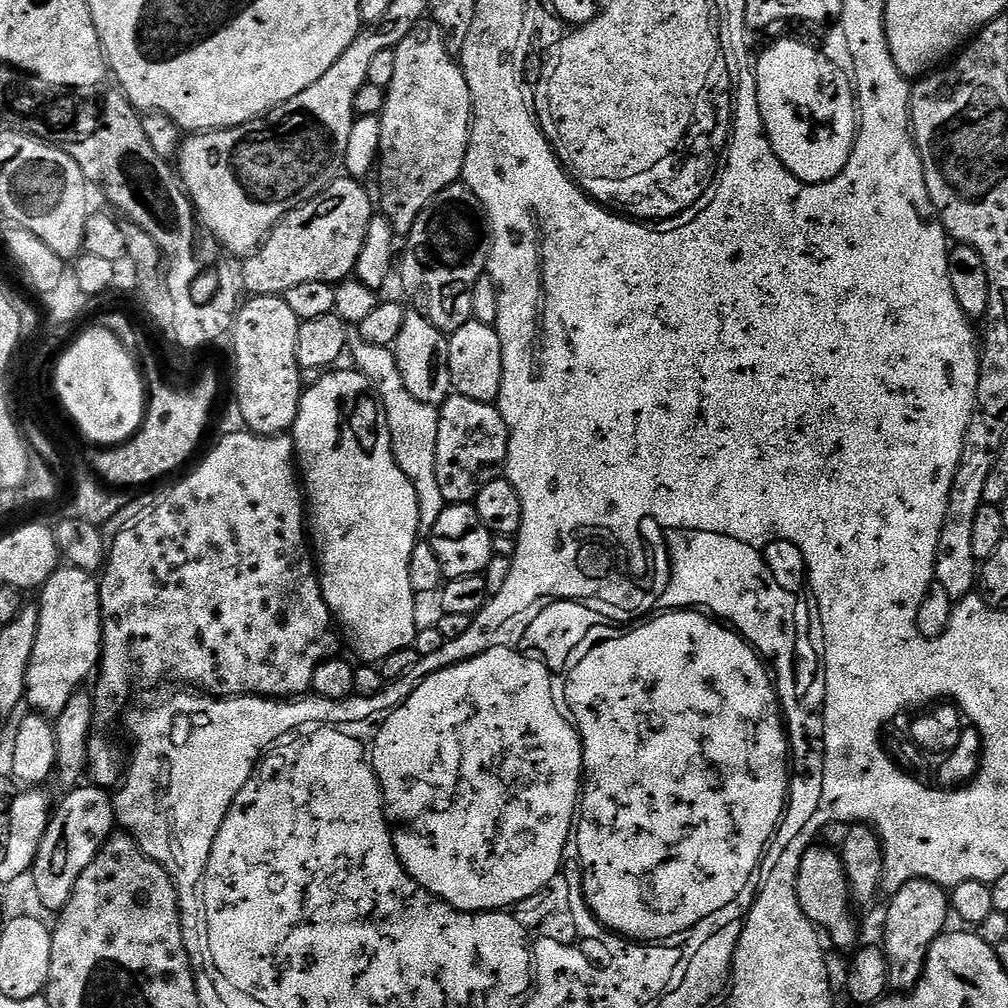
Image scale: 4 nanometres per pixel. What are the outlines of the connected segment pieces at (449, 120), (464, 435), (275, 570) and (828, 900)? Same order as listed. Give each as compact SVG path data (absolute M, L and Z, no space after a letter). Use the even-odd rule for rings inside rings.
M431 22L416 24L414 30L410 30L410 34L406 34L406 38L402 38L402 42L395 48L394 82L390 82L390 86L386 90L384 111L380 113L379 118L380 154L378 157L378 172L380 168L380 200L378 196L378 208L382 215L390 222L393 233L397 237L404 238L407 237L408 231L414 226L414 222L418 222L418 214L422 214L422 210L426 210L428 203L439 192L446 190L446 186L457 183L463 177L464 163L466 162L466 154L468 153L468 139L472 133L472 99L470 98L470 86L464 77L464 69L460 67L459 63L454 59L453 53L450 51L450 44L446 39L445 33L437 24Z
M412 318L405 319L391 350L410 394L420 402L439 407L436 473L438 490L442 490L445 505L472 504L478 490L482 490L486 482L501 479L505 471L508 463L508 427L496 404L474 402L455 394L449 395L444 405L439 404L451 385L448 339L436 328L420 324L415 324Z
M239 430L240 432L232 432L229 436L224 436L212 449L208 452L208 457L189 474L185 480L180 480L165 496L162 494L156 496L154 506L150 506L150 510L145 510L138 518L134 518L134 522L130 522L130 526L126 526L126 530L122 530L111 541L110 547L106 552L106 563L102 569L102 575L99 577L100 587L100 610L101 610L101 626L103 628L103 645L100 653L100 661L98 663L98 675L96 680L96 688L94 687L94 703L96 706L95 719L100 720L104 724L108 724L111 720L116 720L129 707L128 699L132 696L132 687L135 686L136 680L145 680L148 684L160 684L163 680L177 680L180 686L187 686L192 690L199 690L201 693L218 696L221 698L231 698L233 696L267 696L269 698L300 698L305 695L312 687L312 679L314 678L314 670L318 670L318 666L323 660L333 659L337 655L336 652L342 648L342 640L338 635L337 629L334 627L332 619L332 611L326 606L324 595L320 589L320 578L318 575L317 565L314 563L313 553L310 551L310 540L306 535L306 497L302 491L301 485L298 483L298 465L294 459L294 445L291 435L282 436L258 436L254 432L247 430Z
M813 846L806 850L806 854L798 866L796 893L806 918L810 918L810 922L815 924L817 929L823 930L826 936L826 931L828 931L829 938L840 948L853 947L852 949L855 949L857 947L856 920L852 917L854 901L848 890L844 864L831 847Z

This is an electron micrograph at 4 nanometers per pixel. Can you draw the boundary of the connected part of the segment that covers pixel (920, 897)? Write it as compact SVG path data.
M911 880L891 893L888 904L888 913L884 916L884 940L882 947L888 956L888 987L893 993L907 994L915 988L924 975L924 967L928 961L928 949L945 931L948 916L950 920L950 896L939 884L929 880Z

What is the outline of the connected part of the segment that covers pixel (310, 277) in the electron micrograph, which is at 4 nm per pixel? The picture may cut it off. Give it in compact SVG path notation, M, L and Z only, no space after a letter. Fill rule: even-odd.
M337 178L315 198L299 204L293 212L283 216L272 233L264 239L264 243L243 261L244 269L241 270L240 276L244 279L244 288L248 294L278 296L290 290L290 286L299 286L302 282L326 282L335 285L349 279L356 271L358 254L362 254L366 230L370 230L374 215L373 197L371 200L367 190L360 184L363 183L356 178Z

